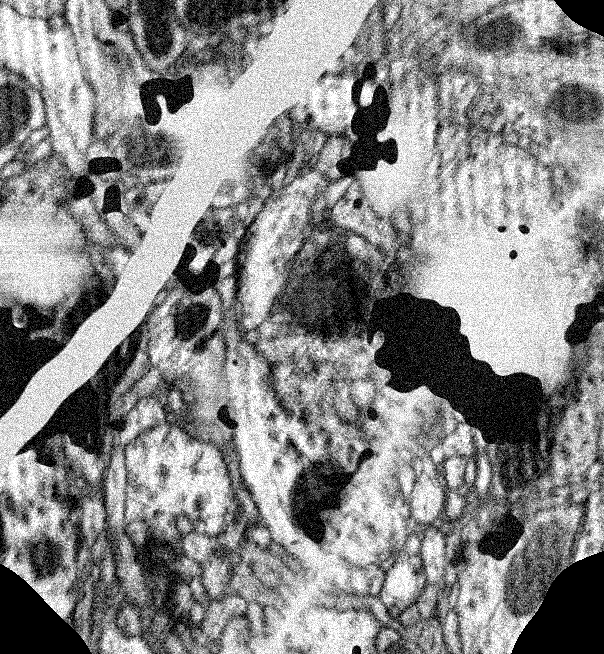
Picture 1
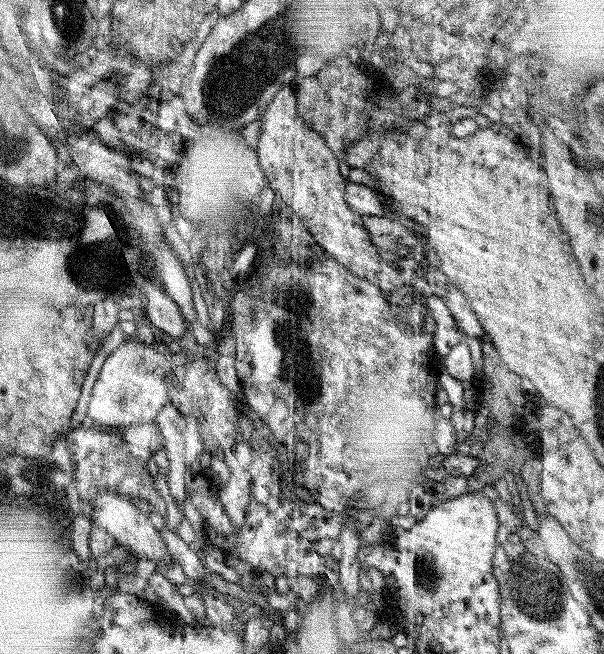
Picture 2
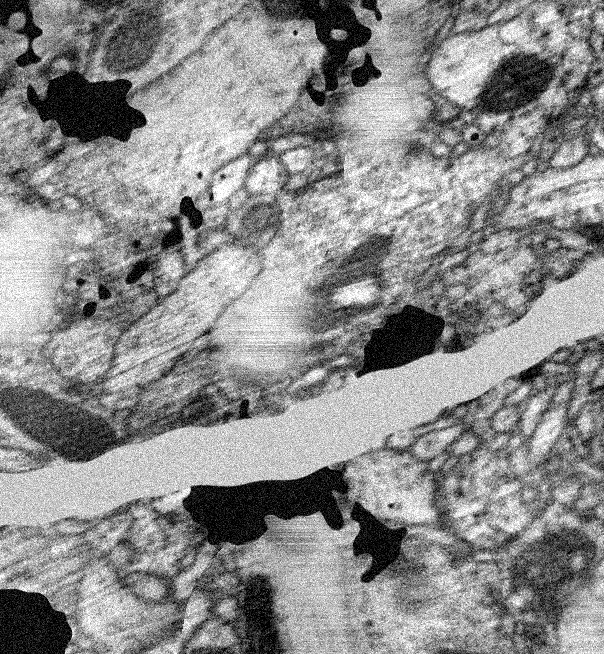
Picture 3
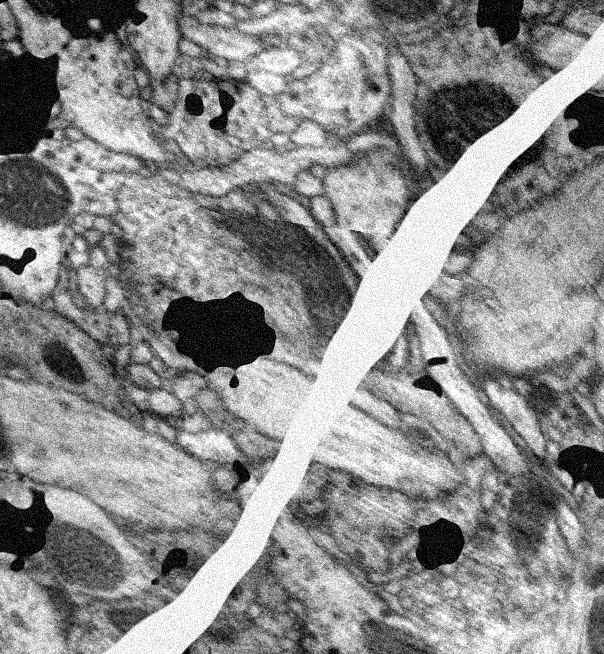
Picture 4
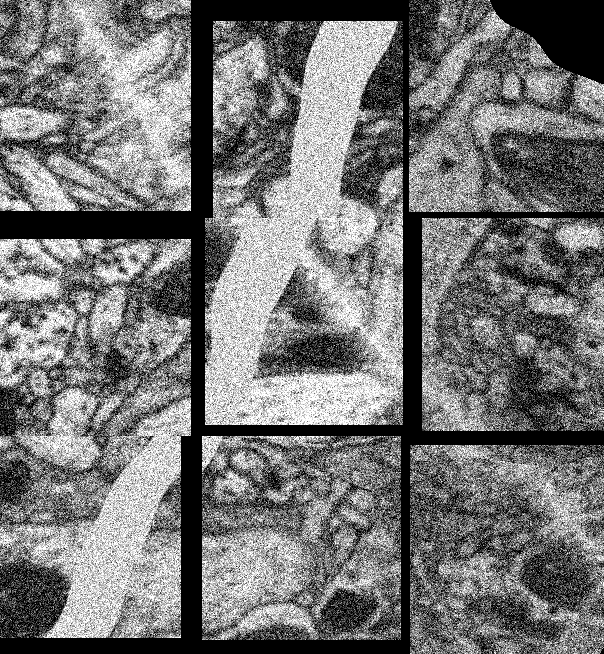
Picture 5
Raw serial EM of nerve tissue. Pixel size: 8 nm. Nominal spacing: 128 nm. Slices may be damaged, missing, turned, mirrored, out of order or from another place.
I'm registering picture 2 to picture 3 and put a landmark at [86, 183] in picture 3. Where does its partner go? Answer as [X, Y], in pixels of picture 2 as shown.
[491, 149]

